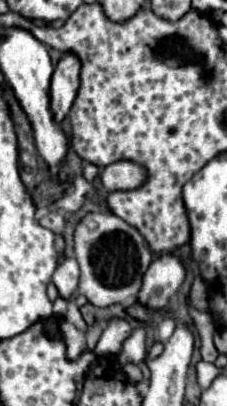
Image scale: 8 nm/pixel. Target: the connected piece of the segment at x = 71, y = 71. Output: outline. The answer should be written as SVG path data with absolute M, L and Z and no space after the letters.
M67 52L55 66L49 88L49 102L55 122L61 122L69 114L69 108L79 90L79 68L81 64L71 52Z

